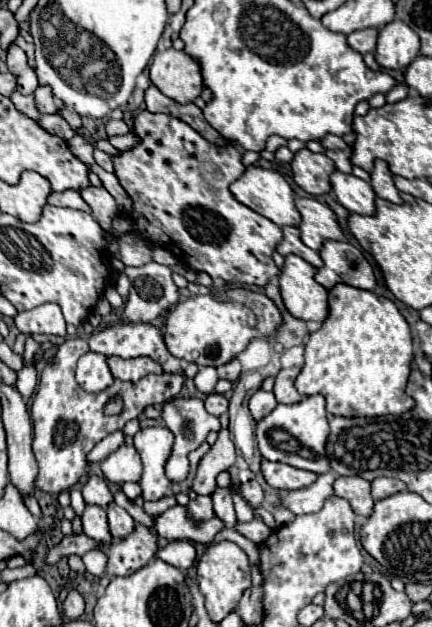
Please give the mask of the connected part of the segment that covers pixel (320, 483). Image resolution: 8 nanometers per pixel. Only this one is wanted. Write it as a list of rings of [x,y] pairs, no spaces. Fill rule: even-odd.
[[[328,472],[320,474],[318,480],[302,490],[292,490],[286,496],[282,496],[282,506],[292,510],[294,514],[308,514],[308,512],[318,512],[324,506],[324,500],[334,496],[332,484],[338,478],[338,474]]]

